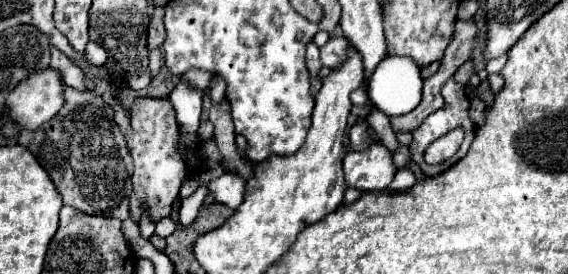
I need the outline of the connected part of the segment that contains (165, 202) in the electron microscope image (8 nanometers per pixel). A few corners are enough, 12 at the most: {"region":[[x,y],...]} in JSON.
{"region":[[136,98],[126,146],[130,218],[170,216],[184,178],[168,98]]}

